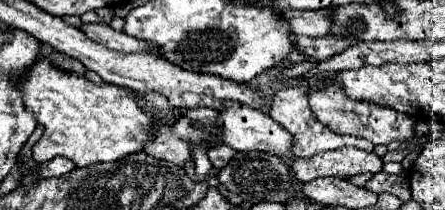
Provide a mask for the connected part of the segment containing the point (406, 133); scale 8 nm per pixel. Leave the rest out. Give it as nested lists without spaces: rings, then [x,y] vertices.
[[[329,83],[321,91],[313,91],[309,95],[309,105],[315,117],[329,127],[333,133],[339,135],[353,135],[353,137],[363,137],[369,139],[373,145],[389,145],[391,141],[409,141],[415,137],[415,119],[407,117],[403,113],[397,113],[387,107],[377,107],[373,103],[363,103],[363,101],[353,101],[345,97],[341,87],[337,83]]]

